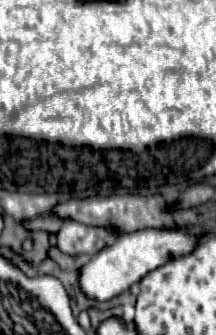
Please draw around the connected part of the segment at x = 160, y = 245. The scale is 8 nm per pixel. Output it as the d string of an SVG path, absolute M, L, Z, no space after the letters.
M176 227L176 231L168 229L144 229L134 231L128 235L118 237L118 241L112 247L102 249L98 255L94 255L92 261L88 261L82 267L80 275L80 287L82 291L98 301L108 301L124 291L128 291L134 283L144 279L148 271L154 271L156 267L162 267L168 263L168 259L176 259L180 255L188 255L192 247L196 247L196 235L192 227Z

